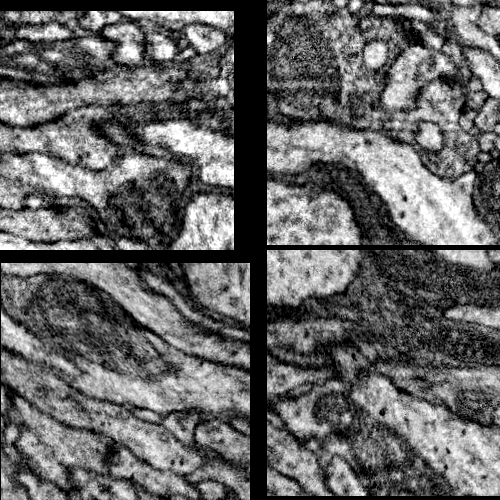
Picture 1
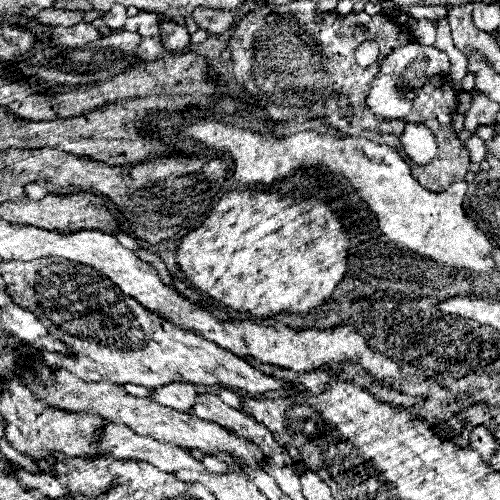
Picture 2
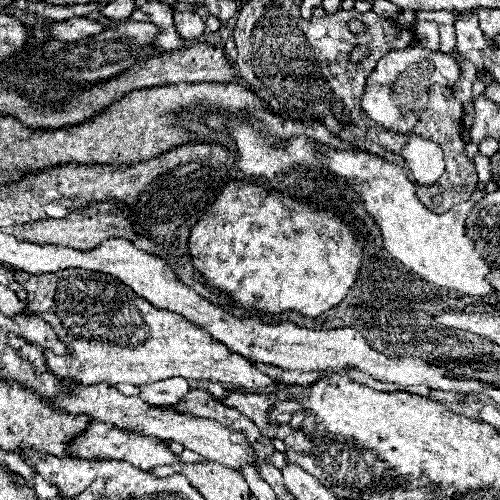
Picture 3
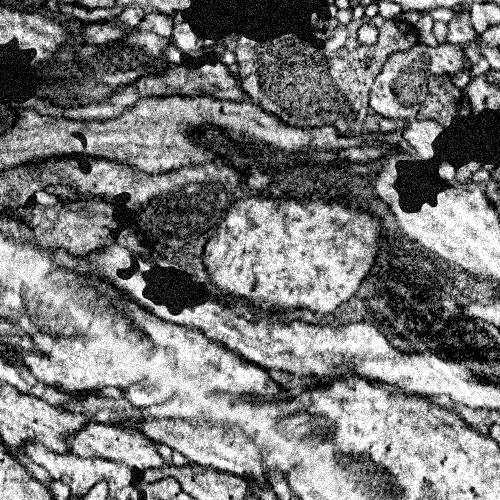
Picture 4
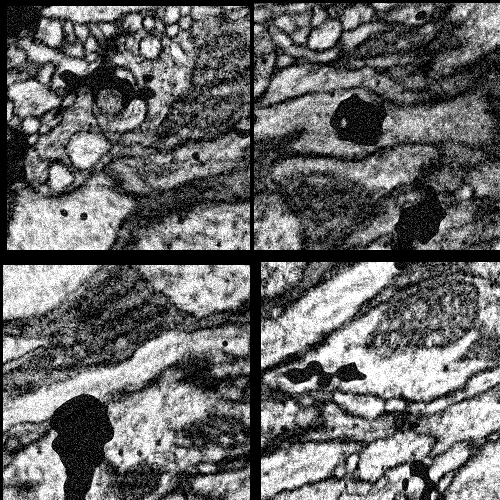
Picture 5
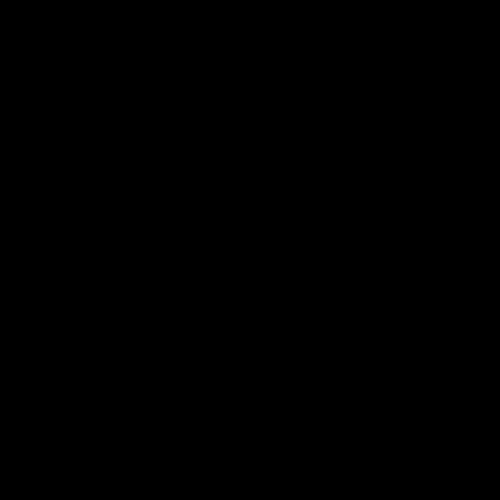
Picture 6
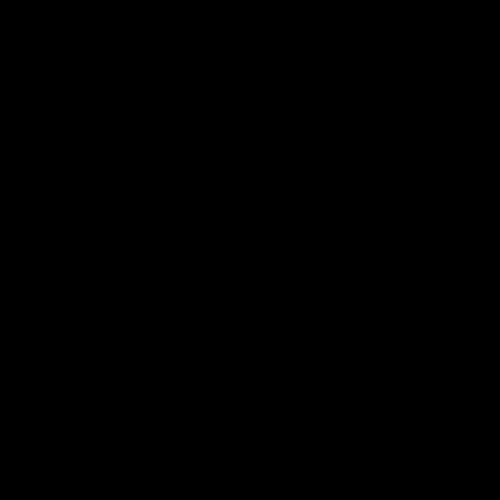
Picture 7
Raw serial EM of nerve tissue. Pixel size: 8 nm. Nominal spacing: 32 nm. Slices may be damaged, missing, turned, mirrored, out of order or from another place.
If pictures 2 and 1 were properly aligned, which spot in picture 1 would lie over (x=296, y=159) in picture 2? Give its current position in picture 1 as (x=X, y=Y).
(x=307, y=150)

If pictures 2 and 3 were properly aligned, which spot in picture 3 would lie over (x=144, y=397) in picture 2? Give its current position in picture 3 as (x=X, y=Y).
(x=138, y=397)

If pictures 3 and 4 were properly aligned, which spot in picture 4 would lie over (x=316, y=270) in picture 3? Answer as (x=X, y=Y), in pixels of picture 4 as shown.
(x=323, y=266)

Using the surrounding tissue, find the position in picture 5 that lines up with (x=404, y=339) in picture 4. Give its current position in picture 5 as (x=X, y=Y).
(x=117, y=356)

